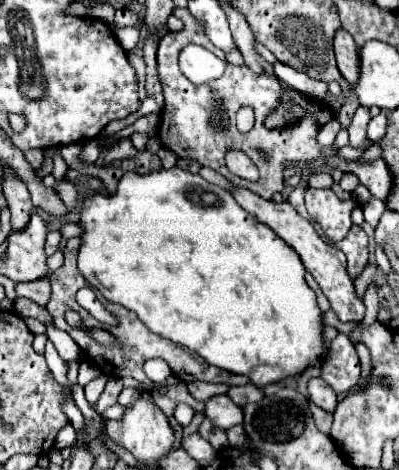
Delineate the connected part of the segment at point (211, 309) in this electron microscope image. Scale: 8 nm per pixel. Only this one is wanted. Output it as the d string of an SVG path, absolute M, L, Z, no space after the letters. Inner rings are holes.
M180 168L158 170L158 172L152 172L146 176L138 176L136 172L128 172L120 180L118 192L114 196L92 194L90 198L86 198L80 214L82 214L80 224L84 226L84 234L80 236L82 246L78 252L78 270L90 282L92 288L98 288L102 292L102 296L106 300L110 300L114 304L122 304L128 310L136 312L138 318L152 332L156 332L156 334L160 334L160 336L164 336L176 344L186 346L188 350L196 352L200 358L204 358L212 366L218 366L218 368L228 370L232 374L248 376L250 382L258 388L264 388L264 386L274 384L274 382L282 382L290 376L300 376L306 368L318 366L320 360L324 360L324 356L326 356L326 342L322 336L324 320L322 320L322 312L320 312L318 302L316 302L316 294L310 290L310 286L304 280L306 270L304 270L300 256L288 244L284 244L270 228L266 228L266 224L260 224L244 208L240 208L240 204L236 204L236 200L232 198L230 192L206 182L198 174L190 174L190 172L180 170ZM208 194L216 196L216 204L206 204L202 200Z

